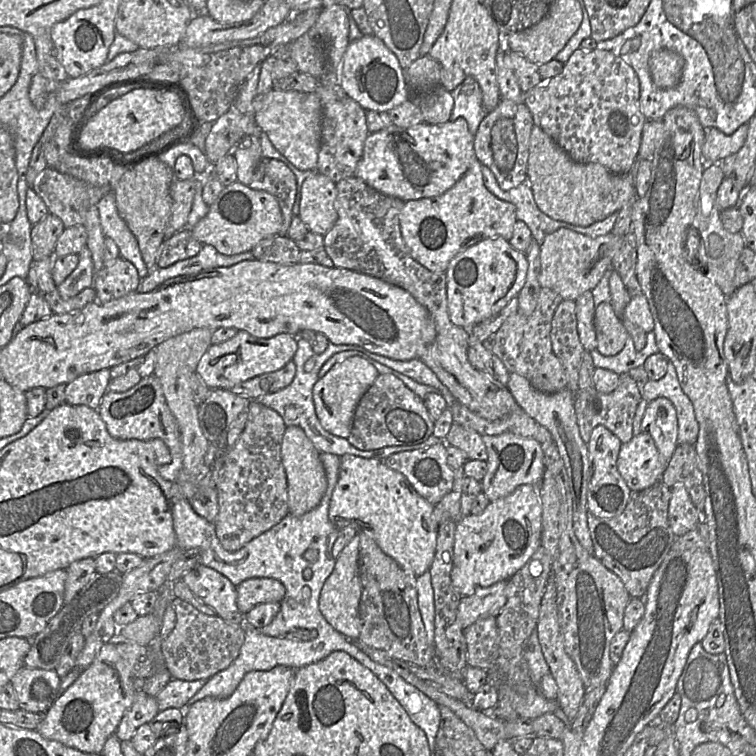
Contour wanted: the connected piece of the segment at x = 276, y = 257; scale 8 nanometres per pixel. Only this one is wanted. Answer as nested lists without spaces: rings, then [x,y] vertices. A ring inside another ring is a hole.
[[[278,234],[262,240],[251,252],[254,259],[259,261],[296,264],[299,263],[301,250],[288,236]]]

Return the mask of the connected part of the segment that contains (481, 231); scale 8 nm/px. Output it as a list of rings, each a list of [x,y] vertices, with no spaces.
[[[475,157],[466,173],[449,190],[437,197],[406,201],[400,213],[402,238],[412,257],[432,272],[443,273],[453,257],[479,241],[490,237],[510,240],[516,224],[516,207],[497,198],[484,185],[482,164]]]

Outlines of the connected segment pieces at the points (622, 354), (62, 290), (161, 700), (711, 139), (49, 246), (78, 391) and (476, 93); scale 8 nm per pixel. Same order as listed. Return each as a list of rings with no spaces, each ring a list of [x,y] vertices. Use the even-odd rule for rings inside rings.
[[[653,331],[646,333],[645,346],[639,351],[635,349],[633,339],[629,335],[623,349],[616,355],[604,356],[596,349],[590,352],[595,368],[611,370],[618,375],[641,367],[649,356],[656,353],[658,353],[658,347]]]
[[[84,246],[78,253],[79,261],[73,272],[57,286],[62,299],[70,299],[85,288],[93,286],[94,270],[90,250]]]
[[[173,678],[156,696],[158,708],[185,710],[187,702],[206,684],[208,679],[186,681]]]
[[[748,123],[741,125],[734,133],[726,135],[716,128],[705,130],[702,157],[706,164],[720,163],[733,155],[744,145],[748,134]]]
[[[49,213],[32,226],[30,237],[33,261],[54,256],[55,244],[64,229],[63,222]]]
[[[110,369],[83,374],[66,384],[64,403],[97,409],[110,380]]]
[[[467,77],[455,89],[451,91],[454,100],[450,121],[459,117],[465,118],[469,131],[476,134],[479,124],[485,114],[482,103],[482,93],[477,81]]]

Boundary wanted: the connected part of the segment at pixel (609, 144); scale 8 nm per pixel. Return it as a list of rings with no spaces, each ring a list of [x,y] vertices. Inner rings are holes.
[[[575,50],[554,78],[523,94],[534,125],[539,126],[569,157],[581,164],[596,163],[613,174],[629,173],[638,159],[646,119],[640,109],[640,86],[633,68],[607,50]]]

